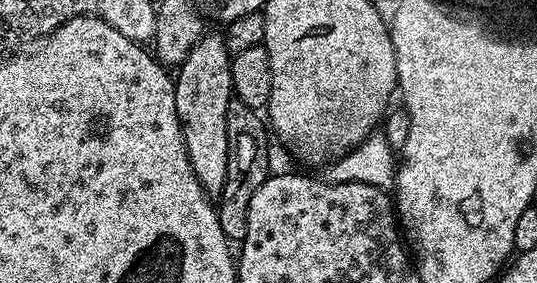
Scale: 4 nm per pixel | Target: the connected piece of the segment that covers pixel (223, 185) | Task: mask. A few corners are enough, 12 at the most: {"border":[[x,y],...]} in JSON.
{"border":[[205,34],[175,72],[194,177],[229,186],[232,56]]}

